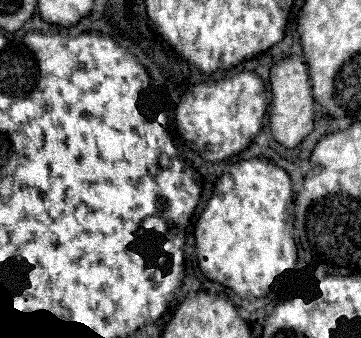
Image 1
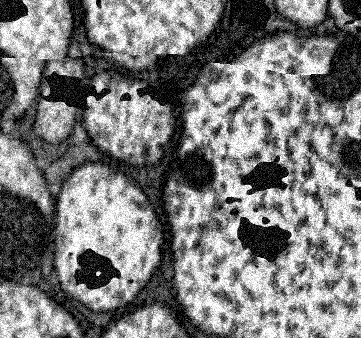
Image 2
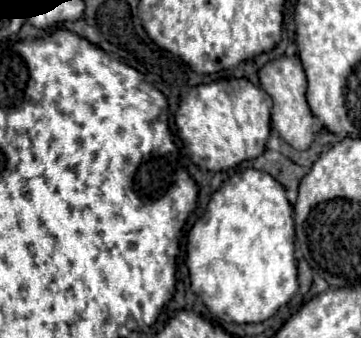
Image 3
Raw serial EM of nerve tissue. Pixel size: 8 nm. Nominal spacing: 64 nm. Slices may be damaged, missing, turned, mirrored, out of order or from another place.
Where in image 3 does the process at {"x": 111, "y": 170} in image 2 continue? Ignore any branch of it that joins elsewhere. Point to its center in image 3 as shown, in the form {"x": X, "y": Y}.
{"x": 244, "y": 244}

